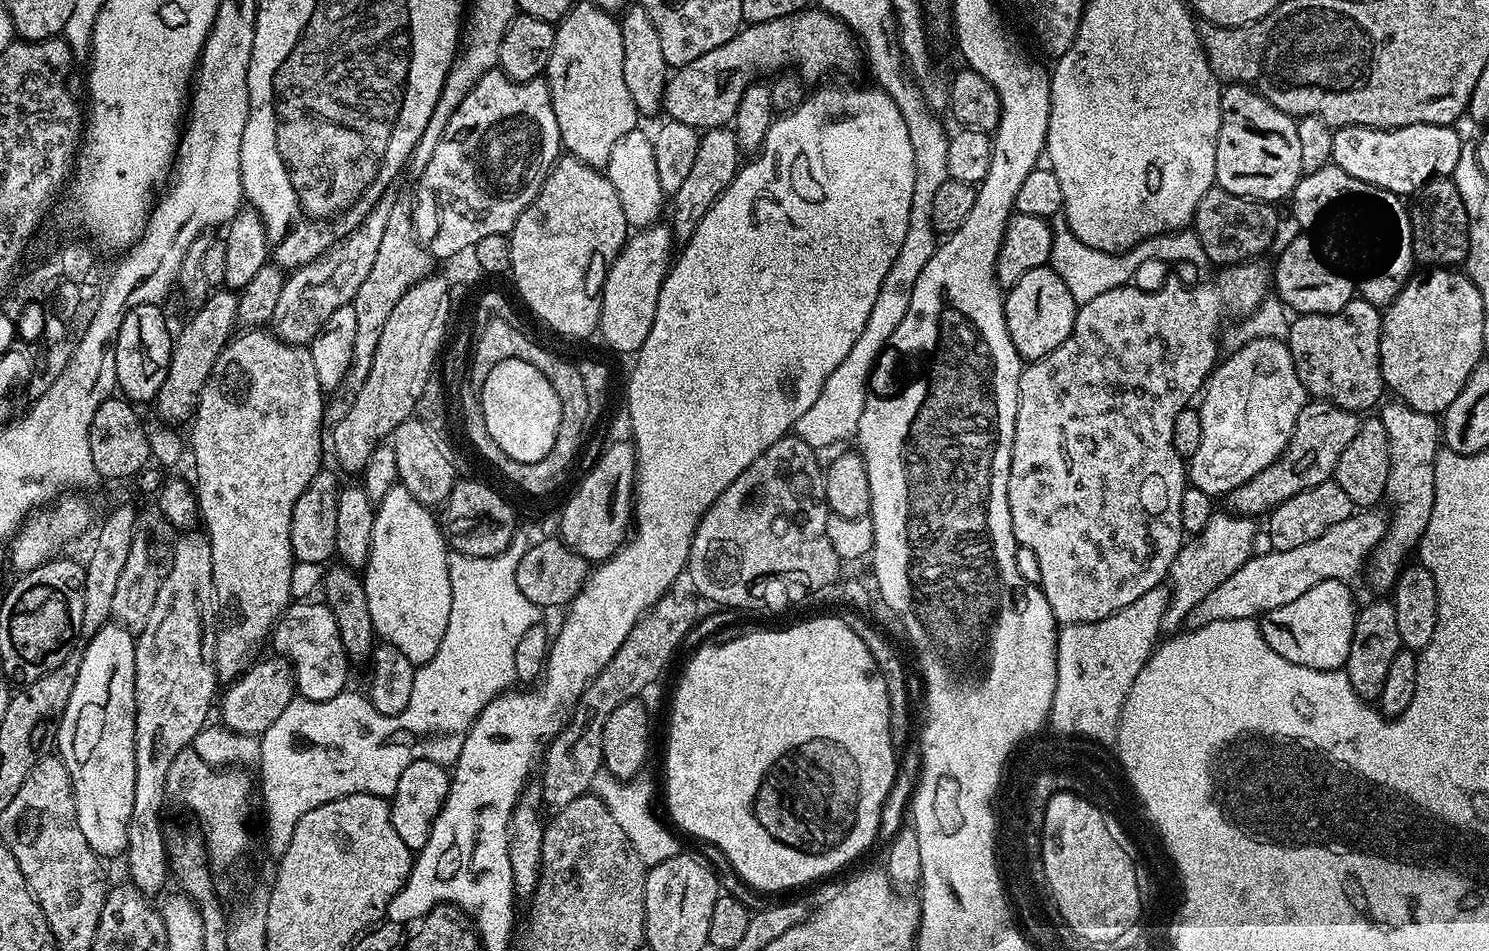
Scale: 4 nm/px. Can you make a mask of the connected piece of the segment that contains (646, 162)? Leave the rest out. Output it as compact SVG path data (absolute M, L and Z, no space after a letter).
M643 130L626 134L610 150L610 162L606 169L608 181L618 193L618 202L622 202L622 214L626 214L629 229L649 228L657 223L666 212L666 193L658 186L658 168L654 166L653 137Z

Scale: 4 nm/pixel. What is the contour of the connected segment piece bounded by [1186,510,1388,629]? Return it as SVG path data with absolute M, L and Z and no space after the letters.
M1356 510L1350 518L1346 518L1346 522L1338 522L1338 526L1326 530L1326 534L1322 534L1314 542L1306 542L1306 546L1294 546L1294 550L1285 552L1267 550L1268 552L1262 553L1261 556L1260 553L1253 554L1242 566L1238 566L1238 570L1234 570L1234 574L1230 574L1230 578L1226 578L1226 582L1214 586L1214 590L1210 590L1210 594L1206 594L1206 598L1202 598L1202 602L1198 602L1194 610L1190 610L1187 627L1193 629L1206 626L1210 622L1259 618L1265 612L1278 610L1278 606L1286 606L1294 602L1294 598L1302 598L1302 594L1312 592L1318 582L1351 581L1351 576L1356 576L1359 572L1361 575L1365 571L1369 556L1378 546L1378 542L1382 542L1387 529L1388 520L1385 513L1383 516L1380 510Z

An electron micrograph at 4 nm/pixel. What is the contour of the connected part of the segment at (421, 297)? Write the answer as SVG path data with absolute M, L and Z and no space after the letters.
M439 274L427 276L419 280L402 298L398 298L398 306L394 306L390 318L386 318L386 326L382 326L382 335L378 338L378 350L374 350L374 362L370 362L370 374L366 374L366 382L351 397L344 416L335 421L332 427L330 448L340 463L339 471L363 473L364 467L370 462L370 454L374 454L376 445L387 441L402 422L413 419L418 398L422 398L422 390L426 390L426 382L433 379L432 367L437 367L438 357L446 344L448 332L448 311L454 308L449 281L444 281Z

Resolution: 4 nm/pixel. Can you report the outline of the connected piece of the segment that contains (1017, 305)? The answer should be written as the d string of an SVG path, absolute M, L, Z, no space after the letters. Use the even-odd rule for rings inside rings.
M1052 267L1035 268L1022 274L1022 278L1018 278L1018 282L1007 289L1004 296L1006 330L1021 361L1041 360L1050 354L1050 350L1058 350L1058 346L1070 338L1077 307L1070 290L1066 290L1066 282L1058 278Z

